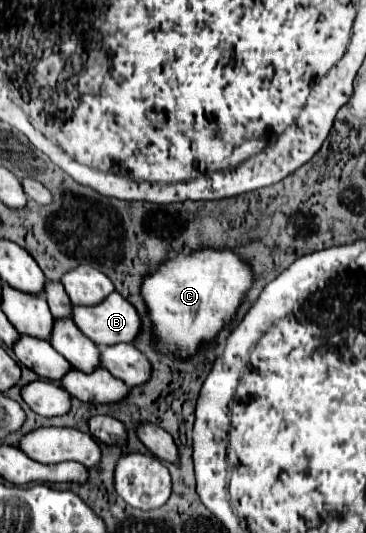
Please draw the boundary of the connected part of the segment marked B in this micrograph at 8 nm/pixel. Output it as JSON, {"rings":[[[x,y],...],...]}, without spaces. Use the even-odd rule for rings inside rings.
{"rings":[[[112,293],[106,301],[94,307],[74,307],[72,319],[78,329],[100,347],[134,343],[142,329],[142,321],[134,305],[118,293]]]}

